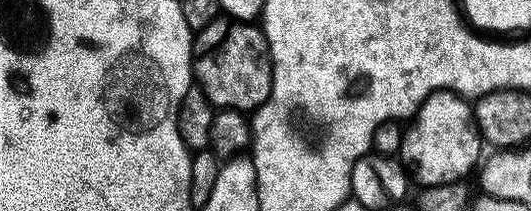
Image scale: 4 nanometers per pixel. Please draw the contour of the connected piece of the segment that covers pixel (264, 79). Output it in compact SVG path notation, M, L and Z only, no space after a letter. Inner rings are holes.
M216 18L209 26L198 29L191 45L191 70L194 83L219 110L233 108L236 112L247 114L261 107L271 93L271 51L262 27L251 22Z

